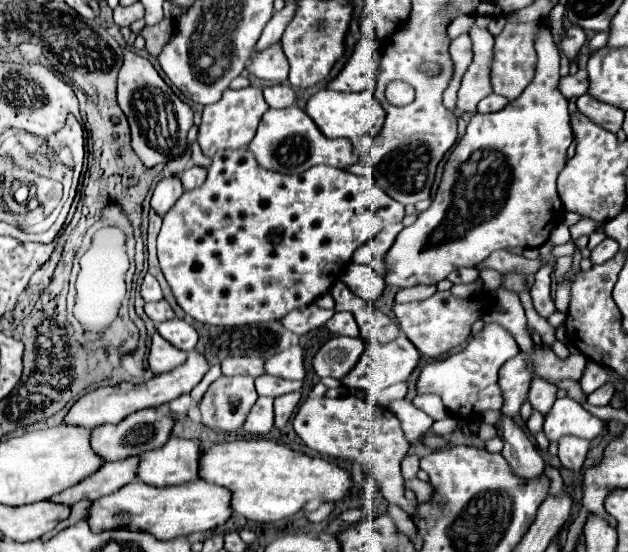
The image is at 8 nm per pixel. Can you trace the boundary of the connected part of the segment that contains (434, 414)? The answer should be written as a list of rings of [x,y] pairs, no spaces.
[[[433,394],[415,396],[415,398],[413,398],[413,404],[415,404],[419,410],[423,410],[425,414],[429,414],[433,420],[441,420],[441,418],[447,416],[447,412],[445,412],[445,408],[441,406],[439,398],[433,396]]]

